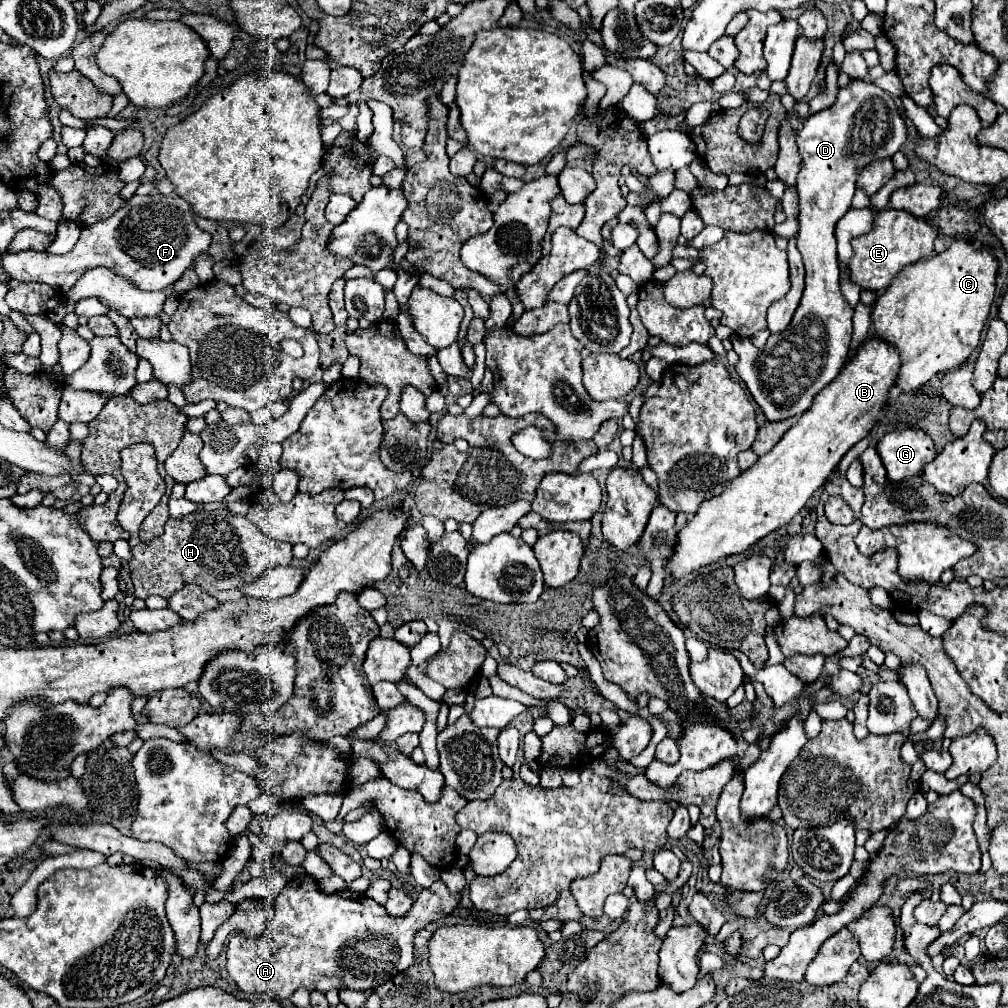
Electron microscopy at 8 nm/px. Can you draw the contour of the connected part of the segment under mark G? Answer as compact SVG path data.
M924 430L888 432L876 446L888 480L900 482L904 478L920 476L924 466L936 458L934 444Z

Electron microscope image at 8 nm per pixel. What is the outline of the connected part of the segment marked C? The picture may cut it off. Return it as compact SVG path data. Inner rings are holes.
M954 240L952 246L936 254L920 264L908 266L900 280L892 282L890 288L886 288L872 306L872 330L874 336L880 340L886 340L890 346L894 346L900 354L900 370L896 378L896 388L902 392L916 392L920 390L928 380L932 380L938 372L950 372L962 366L962 362L974 352L974 348L980 342L980 332L984 328L984 322L990 312L990 304L994 298L994 280L996 280L996 258L986 248L972 248L964 240Z

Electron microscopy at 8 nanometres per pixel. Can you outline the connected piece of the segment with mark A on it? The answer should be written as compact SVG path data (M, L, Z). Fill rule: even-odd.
M296 876L274 900L274 918L268 922L260 938L240 938L240 934L230 938L226 946L226 968L240 990L248 994L270 994L280 1000L290 998L294 990L302 986L308 990L318 988L324 992L330 988L370 990L378 984L384 984L384 980L390 980L394 974L406 970L414 962L414 934L426 924L450 914L460 904L460 900L462 892L452 894L448 886L438 880L418 894L418 900L412 904L408 914L394 918L382 904L366 898L364 894L352 890L324 894L312 876Z

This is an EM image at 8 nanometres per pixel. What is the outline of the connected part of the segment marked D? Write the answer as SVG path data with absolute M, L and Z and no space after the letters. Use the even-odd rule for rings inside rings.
M852 80L846 88L840 88L834 106L812 114L798 132L802 170L798 174L800 232L796 246L806 268L804 296L790 326L782 334L770 336L762 352L756 352L748 338L732 338L732 346L740 356L736 372L772 422L806 412L814 396L840 374L848 360L854 310L844 300L838 284L834 226L850 210L862 166L878 156L896 154L906 142L906 134L906 122L894 98L874 82L864 80Z

